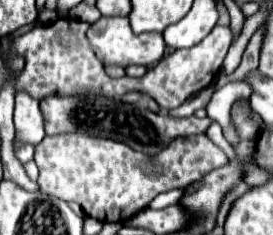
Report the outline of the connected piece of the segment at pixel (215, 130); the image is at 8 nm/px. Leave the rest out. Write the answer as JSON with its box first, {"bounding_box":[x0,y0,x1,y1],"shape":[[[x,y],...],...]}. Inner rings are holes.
{"bounding_box":[206,121,236,161],"shape":[[[212,121],[212,125],[208,127],[208,131],[206,131],[206,133],[208,133],[208,137],[210,137],[218,147],[222,147],[222,151],[226,153],[230,161],[235,159],[236,154],[234,153],[234,150],[232,150],[233,147],[226,139],[224,139],[224,135],[222,135],[222,127],[220,127],[216,121]]]}

